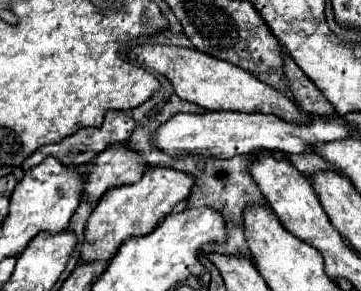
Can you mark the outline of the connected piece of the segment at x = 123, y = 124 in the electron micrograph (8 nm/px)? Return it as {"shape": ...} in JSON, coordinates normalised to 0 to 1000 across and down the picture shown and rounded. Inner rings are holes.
{"shape":[[[307,378],[307,385],[291,392],[291,412],[285,412],[285,433],[280,433],[280,440],[230,440],[230,447],[219,447],[213,460],[180,474],[180,481],[163,488],[163,495],[114,502],[114,509],[102,509],[102,515],[69,550],[53,577],[58,577],[58,584],[75,584],[75,577],[86,577],[86,570],[119,557],[125,536],[147,536],[152,550],[163,550],[163,557],[180,564],[180,570],[224,570],[224,564],[241,564],[247,550],[258,550],[258,543],[263,543],[274,522],[285,522],[291,509],[302,509],[302,502],[313,502],[313,495],[335,495],[341,481],[352,481],[352,474],[363,467],[368,440],[374,440],[374,419],[368,419],[368,405],[363,405],[357,392]]]}

